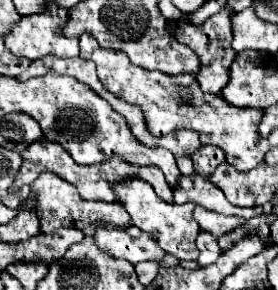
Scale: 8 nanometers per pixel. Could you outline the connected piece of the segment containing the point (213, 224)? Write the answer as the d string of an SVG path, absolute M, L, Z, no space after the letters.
M196 207L194 209L194 217L196 221L200 223L200 227L208 233L212 233L214 237L220 237L232 229L236 229L238 225L244 223L242 217L226 217L226 215L220 215L220 213L214 213L214 211L208 211L204 207Z

